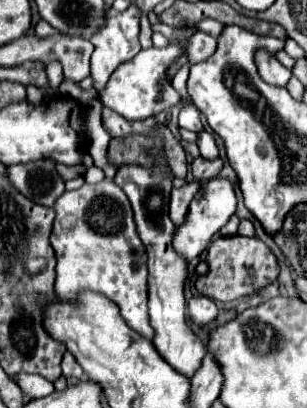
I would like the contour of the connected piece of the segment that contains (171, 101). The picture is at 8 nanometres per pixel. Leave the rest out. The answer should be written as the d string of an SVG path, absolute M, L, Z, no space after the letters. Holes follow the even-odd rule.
M167 45L163 49L147 49L141 51L139 55L135 55L133 59L121 63L115 73L111 75L111 79L107 81L107 85L97 93L99 101L109 107L111 111L119 113L121 117L129 119L129 121L137 121L137 119L147 119L151 115L159 115L161 111L179 105L181 97L179 93L175 93L175 89L171 87L169 81L163 81L163 75L167 71L167 67L179 57L179 47L177 45ZM163 95L163 101L157 103L157 97Z

